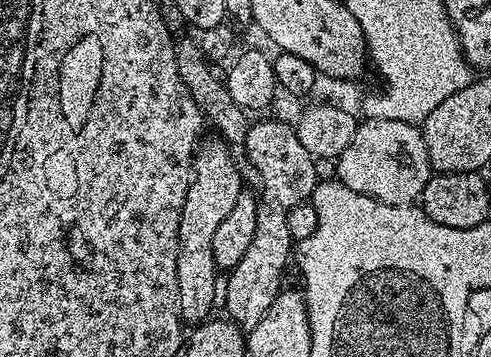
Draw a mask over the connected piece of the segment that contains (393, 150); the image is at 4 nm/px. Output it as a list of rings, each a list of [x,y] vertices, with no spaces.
[[[364,118],[356,126],[353,141],[349,141],[338,155],[338,163],[338,182],[344,183],[353,193],[394,207],[414,204],[433,174],[422,130],[413,123],[388,119]]]

